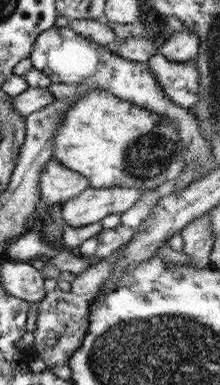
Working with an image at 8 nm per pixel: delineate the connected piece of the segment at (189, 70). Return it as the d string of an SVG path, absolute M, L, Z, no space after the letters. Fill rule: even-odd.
M160 54L153 55L148 61L149 70L159 82L163 94L182 108L191 108L199 99L199 70L195 61L174 63Z

